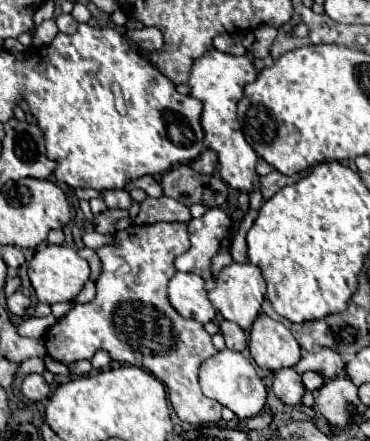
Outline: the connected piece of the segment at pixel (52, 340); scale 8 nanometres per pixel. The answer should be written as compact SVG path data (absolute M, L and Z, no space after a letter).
M152 223L152 225L132 225L126 231L116 233L116 245L100 247L98 257L102 261L102 273L96 281L96 297L90 303L78 305L74 303L72 309L56 321L56 325L46 333L44 345L48 349L48 355L62 361L64 365L70 365L80 359L92 359L92 355L98 349L106 349L114 361L142 367L150 373L154 373L166 387L168 397L174 405L176 415L182 421L188 421L192 425L208 425L216 423L220 419L222 405L214 399L208 399L202 395L198 385L198 367L202 361L212 357L216 353L212 345L212 337L206 333L204 325L196 319L184 319L168 301L166 289L168 281L172 279L174 271L174 259L182 255L190 247L188 229L186 223Z

